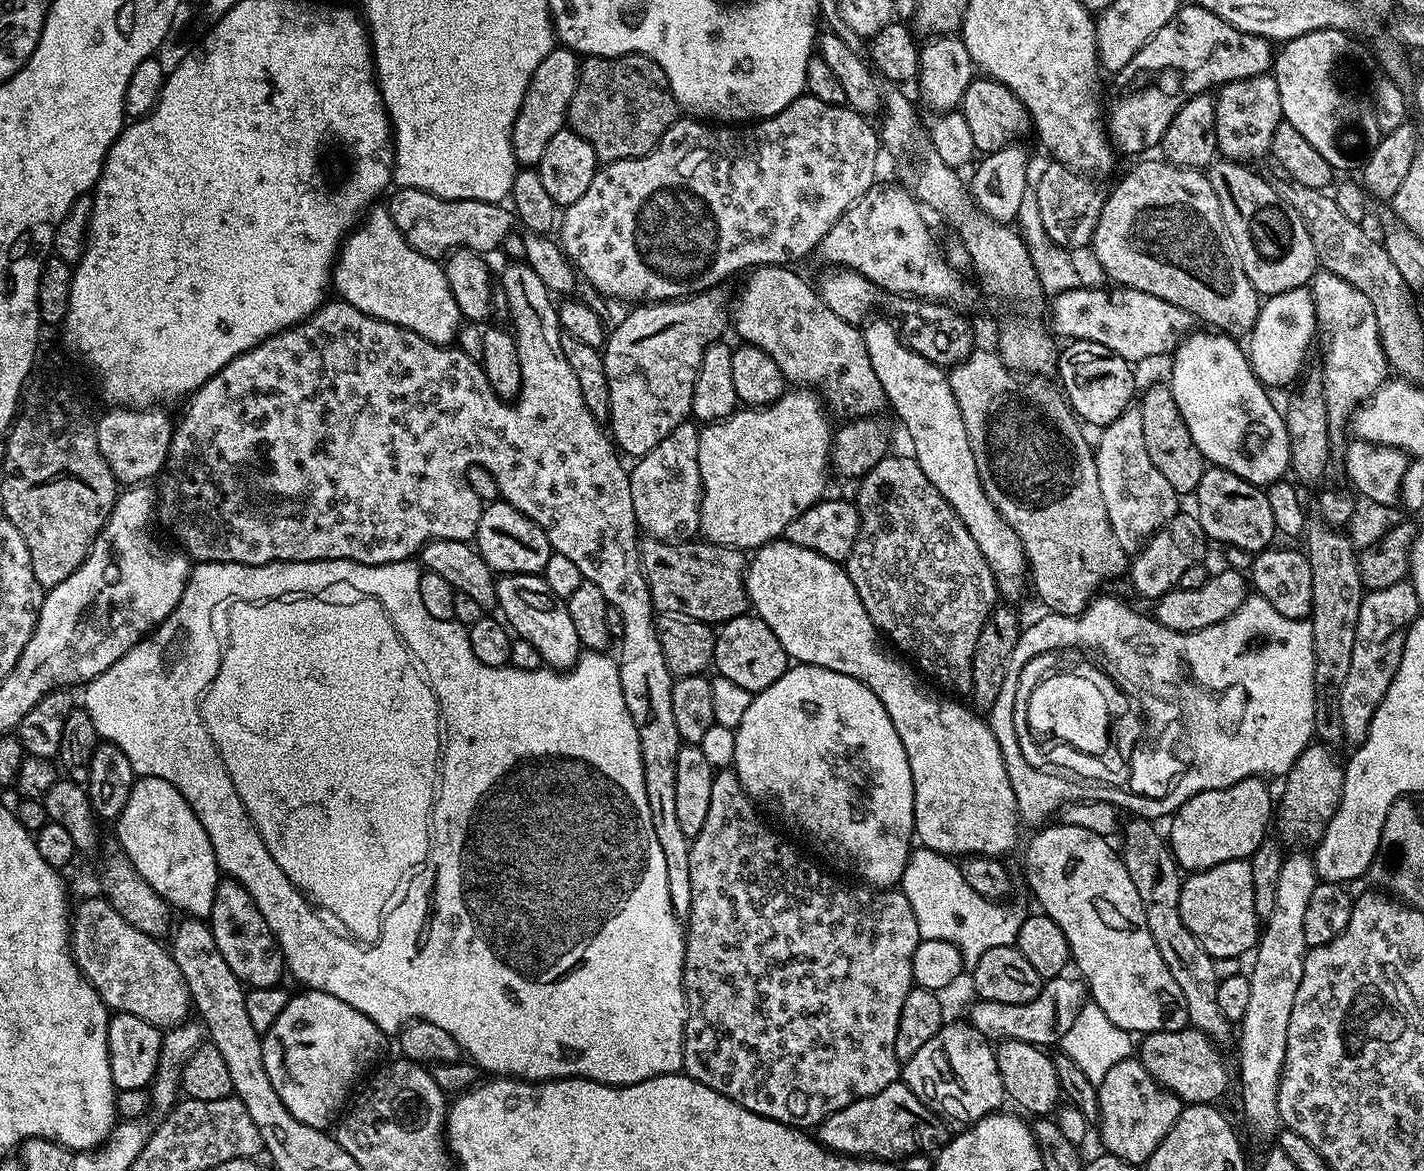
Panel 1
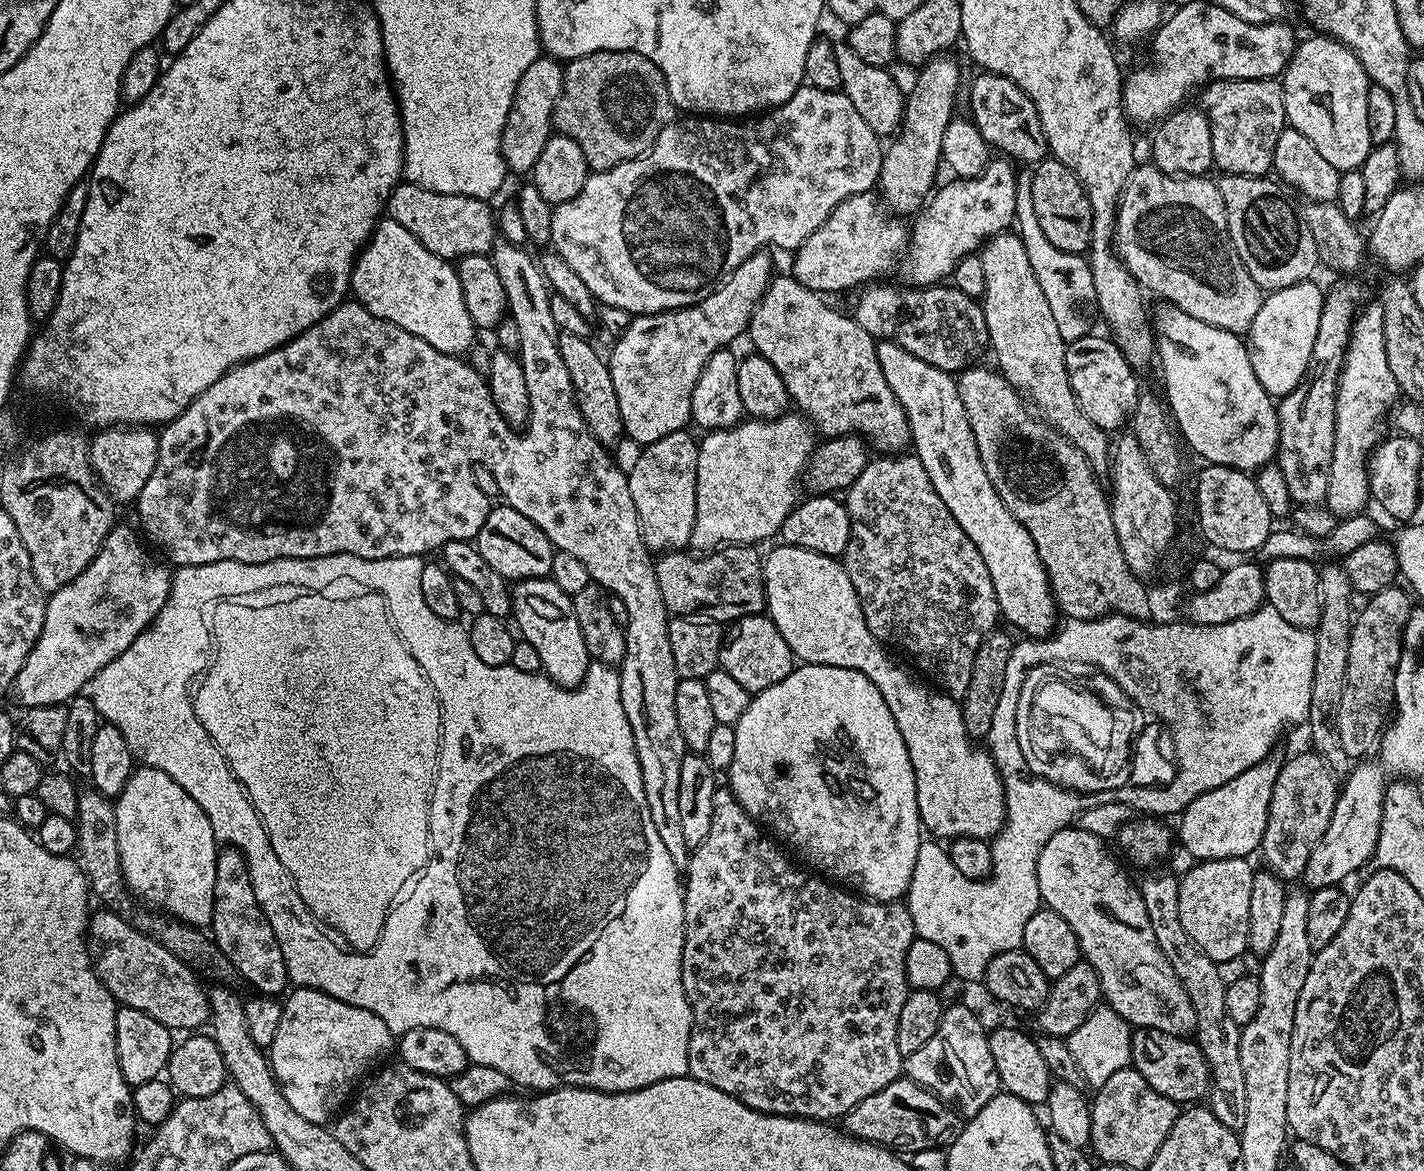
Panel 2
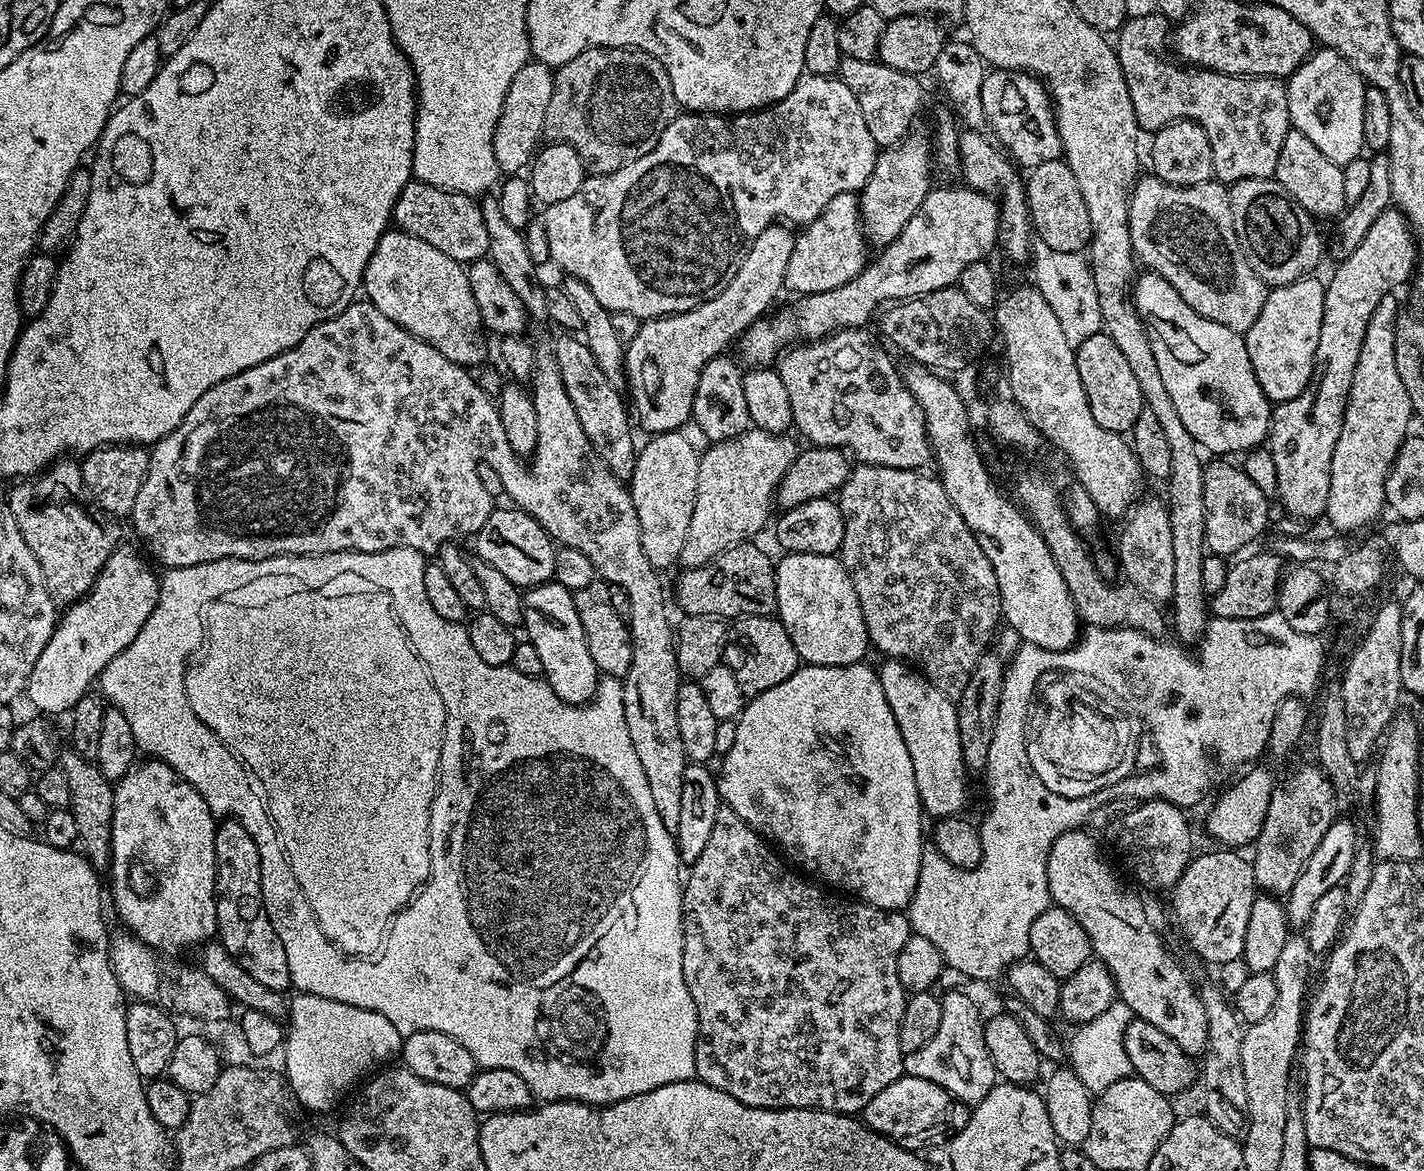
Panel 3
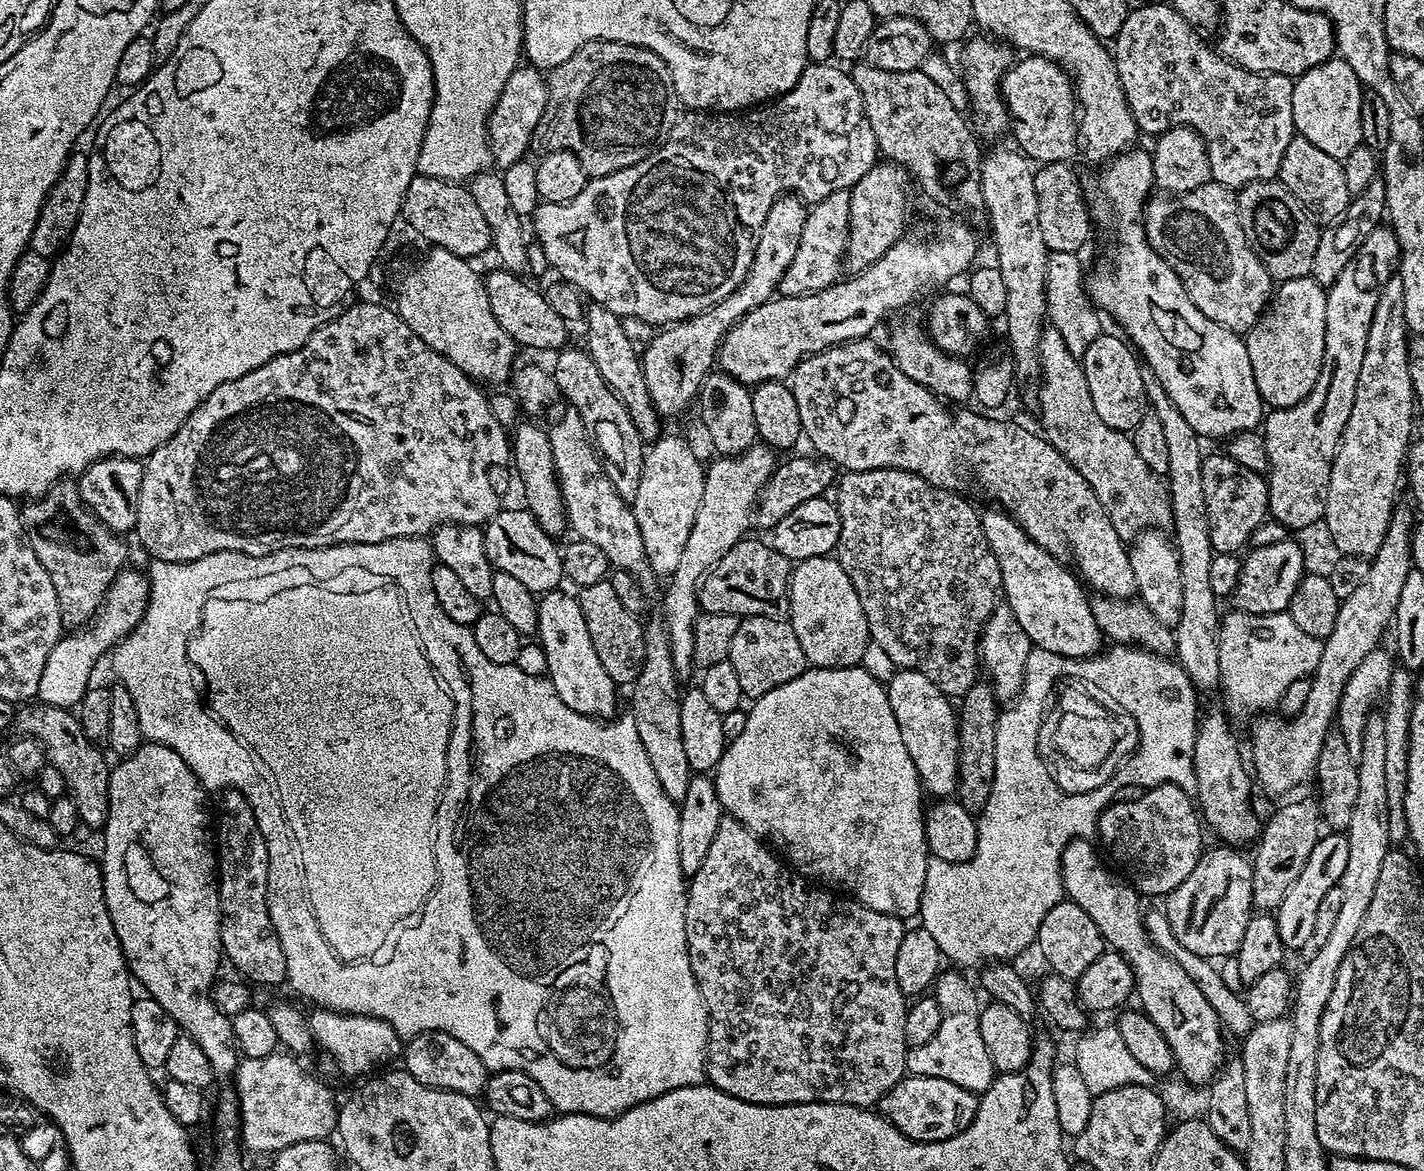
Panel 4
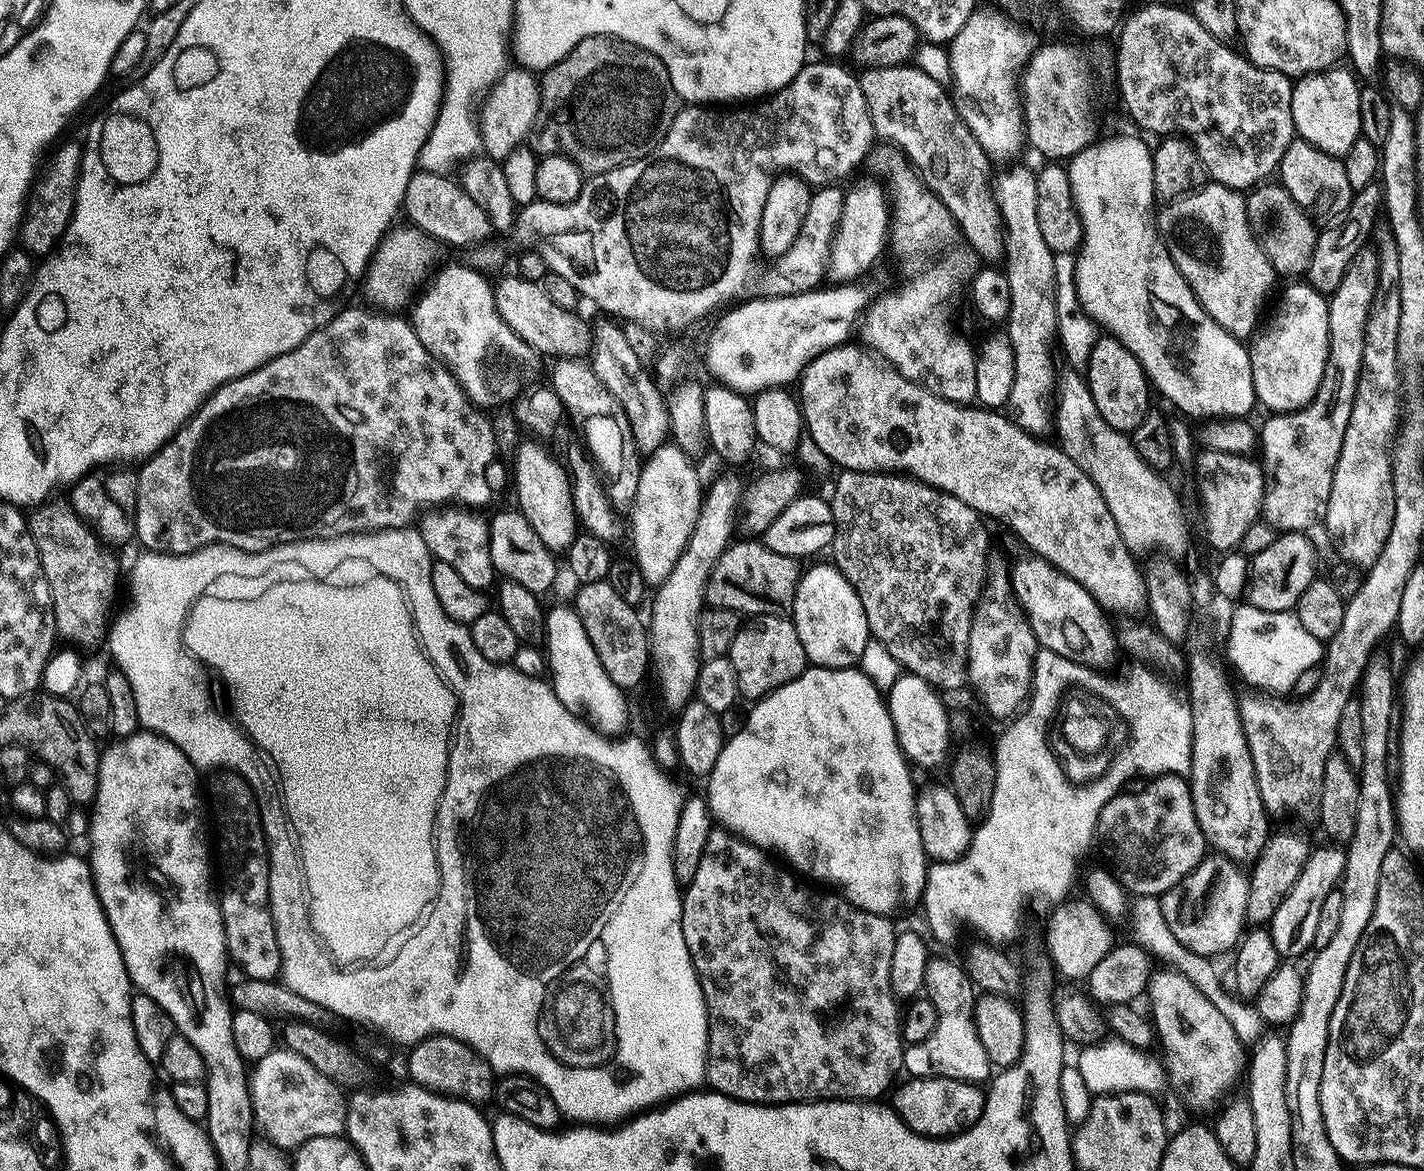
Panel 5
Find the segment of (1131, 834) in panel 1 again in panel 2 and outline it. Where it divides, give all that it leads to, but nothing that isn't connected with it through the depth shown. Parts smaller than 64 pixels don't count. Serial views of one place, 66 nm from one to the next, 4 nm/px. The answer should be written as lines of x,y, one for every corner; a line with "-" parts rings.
1164,872
1161,876
1148,874
1138,887
1142,894
1142,902
1146,902
1146,914
1150,918
1150,927
1154,930
1154,938
1158,938
1158,946
1162,954
1166,954
1166,962
1170,962
1170,970
1178,974
1186,994
1190,998
1190,1006
1196,1011
1196,1031
1194,1039
1202,1050
1206,1062
1210,1066
1212,1087
1206,1097
1207,1107
1212,1109
1214,1118
1222,1122
1231,1132
1239,1133
1246,1126
1246,1074
1242,1074
1242,1046
1240,1045
1241,1027
1230,1018
1226,1008
1226,977
1220,973
1221,965
1212,960
1186,934
1182,926
1182,918
1178,918
1179,879

